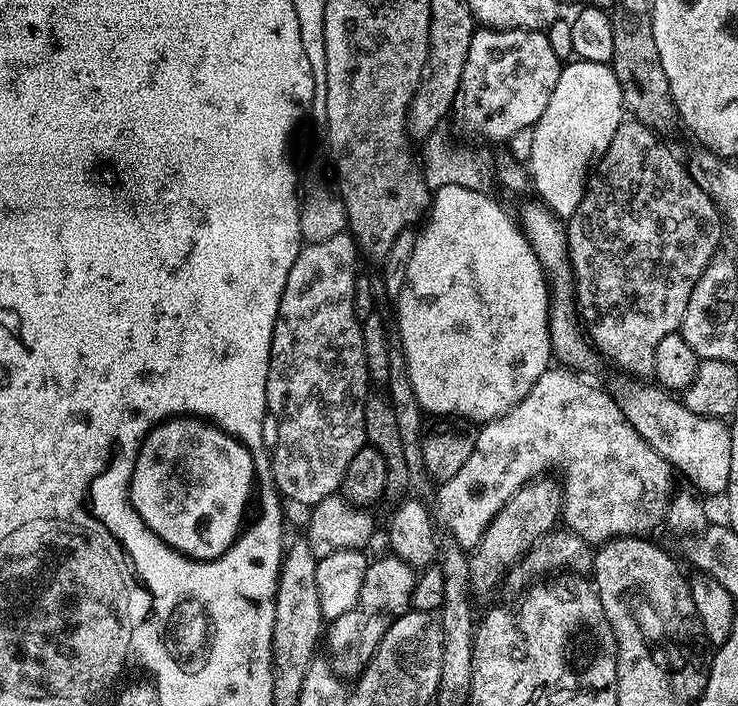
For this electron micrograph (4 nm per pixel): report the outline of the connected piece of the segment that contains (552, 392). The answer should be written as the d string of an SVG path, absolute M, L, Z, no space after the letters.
M549 366L542 374L542 378L538 378L538 382L534 382L534 386L530 390L530 394L526 394L526 398L522 398L522 402L518 402L518 406L514 406L506 414L502 414L496 420L487 421L477 431L476 445L470 454L470 458L466 458L466 466L462 466L462 470L458 470L458 474L454 478L443 481L439 485L440 488L436 492L436 508L434 504L434 516L438 521L439 527L444 528L453 536L455 543L465 550L472 550L479 545L481 538L484 537L484 531L490 526L493 518L508 502L514 493L523 486L523 484L531 484L533 481L541 479L551 468L572 468L572 477L565 484L562 484L562 520L566 528L581 536L592 546L607 544L609 540L617 539L621 536L638 536L647 537L648 532L655 530L659 524L665 523L668 514L668 501L673 495L672 475L674 469L671 464L663 459L651 446L644 441L642 434L638 434L638 430L634 430L634 426L630 426L630 422L626 422L626 418L622 414L622 410L616 405L616 399L613 398L611 391L595 388L592 384L587 384L583 375L577 374L573 369L563 366Z

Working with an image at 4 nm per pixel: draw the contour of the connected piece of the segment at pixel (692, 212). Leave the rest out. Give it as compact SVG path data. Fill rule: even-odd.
M635 118L621 120L614 138L610 138L610 146L606 154L597 160L584 185L584 197L578 206L578 210L567 221L568 251L574 277L574 299L578 309L579 319L590 337L591 343L601 353L606 352L618 365L626 368L627 373L638 378L648 378L654 373L654 354L658 342L666 338L666 334L677 331L686 314L686 306L690 302L690 294L706 266L713 256L717 255L720 244L720 224L722 215L713 200L700 189L698 182L688 173L685 161L679 160L666 145L661 137L653 132L647 124L641 124Z

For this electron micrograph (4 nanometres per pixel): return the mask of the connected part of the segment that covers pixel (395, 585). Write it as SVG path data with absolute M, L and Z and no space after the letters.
M385 554L381 560L373 559L369 563L366 578L362 582L362 594L358 594L358 602L354 606L354 610L342 614L342 618L331 621L326 632L326 644L328 640L329 652L327 655L334 665L337 676L341 678L359 677L370 662L372 655L378 650L389 626L399 616L409 611L416 578L417 573L409 564L391 554Z

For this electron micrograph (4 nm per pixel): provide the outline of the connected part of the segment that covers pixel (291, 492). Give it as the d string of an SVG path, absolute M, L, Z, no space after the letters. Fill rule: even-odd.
M347 231L334 234L334 238L326 238L326 242L305 243L301 247L298 258L290 270L290 278L286 278L284 293L278 306L278 318L274 326L272 335L272 349L268 359L268 381L266 382L266 402L268 403L269 413L277 418L278 422L278 442L276 447L271 449L270 459L272 461L272 478L275 491L279 492L285 501L293 500L296 504L305 504L311 506L322 502L322 498L337 495L340 491L340 483L346 474L346 466L350 466L350 458L358 454L358 450L366 447L364 437L364 405L370 396L368 384L370 377L368 375L368 363L364 353L364 330L361 317L356 317L356 299L358 293L356 290L356 256L358 249L355 240Z

